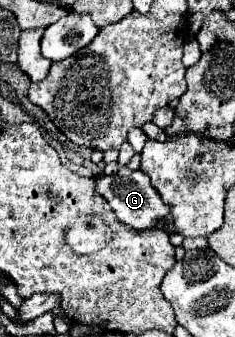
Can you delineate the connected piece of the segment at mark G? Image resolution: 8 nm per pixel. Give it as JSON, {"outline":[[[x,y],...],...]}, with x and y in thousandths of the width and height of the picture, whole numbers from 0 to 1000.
{"outline":[[[519,493],[502,504],[502,516],[485,522],[426,522],[409,534],[409,570],[451,588],[451,599],[468,605],[468,617],[494,629],[502,653],[536,671],[562,671],[570,682],[621,682],[621,677],[698,677],[715,688],[732,688],[732,677],[715,665],[698,665],[698,641],[715,635],[715,611],[698,611],[698,599],[681,599],[689,588],[672,582],[672,570],[638,552],[638,528],[621,528],[613,510],[596,504],[553,504],[536,493]]]}

